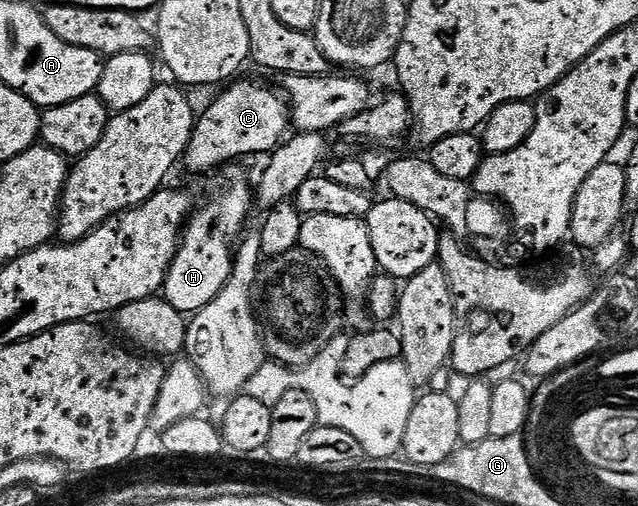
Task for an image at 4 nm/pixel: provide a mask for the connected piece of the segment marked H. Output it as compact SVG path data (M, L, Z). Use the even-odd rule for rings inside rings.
M229 163L223 166L222 172L219 174L221 177L216 181L220 190L201 209L199 206L188 218L188 224L184 226L180 245L177 247L174 259L168 268L162 290L163 300L168 301L170 307L174 307L179 313L185 315L196 314L200 309L210 304L218 293L226 287L227 280L230 279L234 246L245 227L246 218L254 209L254 189L250 181L248 185L248 173L242 166L243 164L240 163Z

